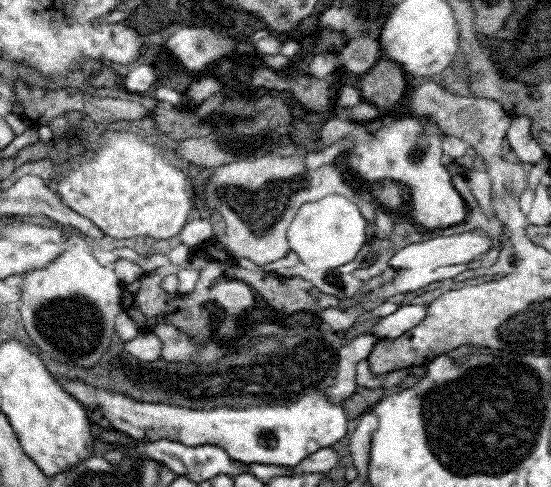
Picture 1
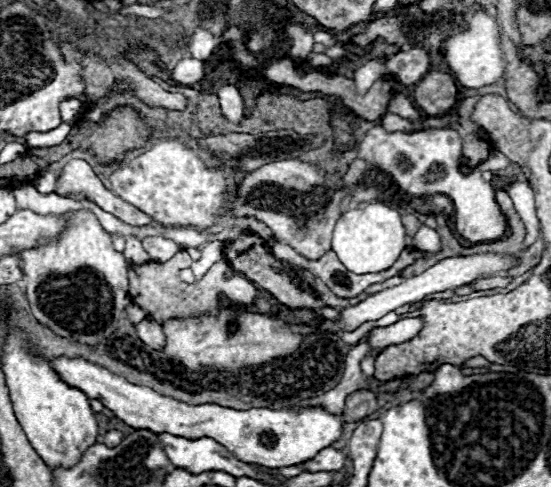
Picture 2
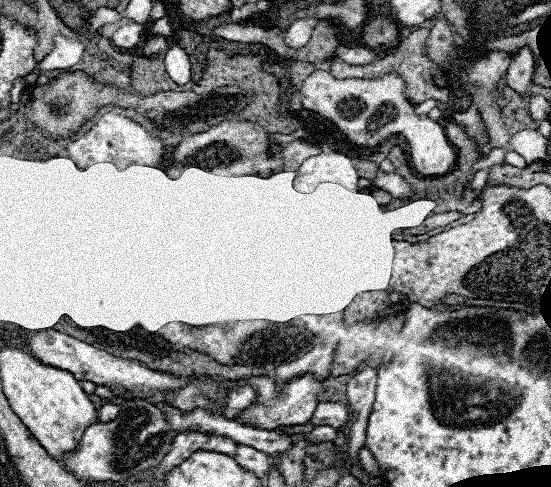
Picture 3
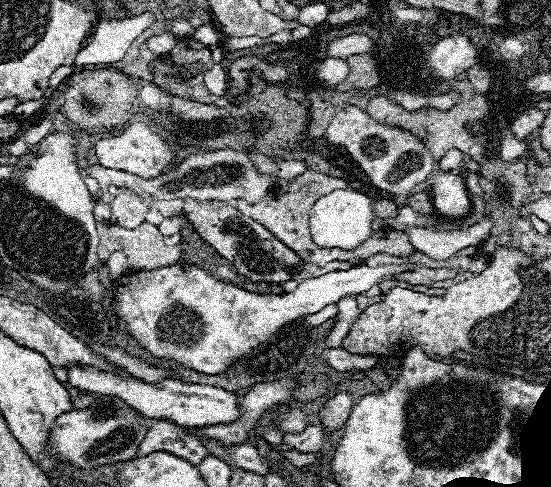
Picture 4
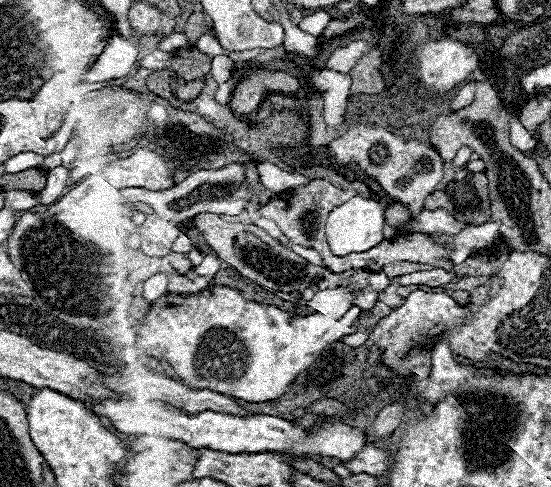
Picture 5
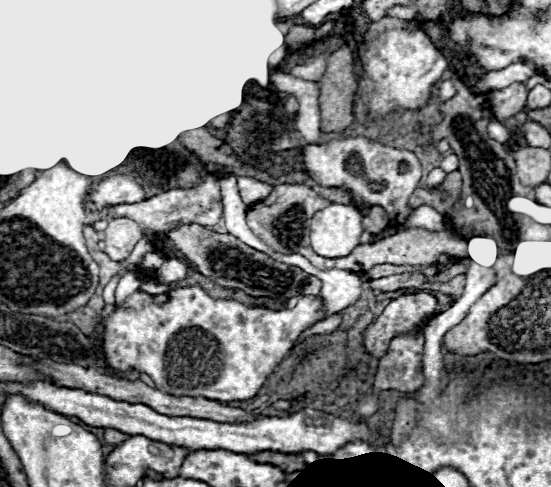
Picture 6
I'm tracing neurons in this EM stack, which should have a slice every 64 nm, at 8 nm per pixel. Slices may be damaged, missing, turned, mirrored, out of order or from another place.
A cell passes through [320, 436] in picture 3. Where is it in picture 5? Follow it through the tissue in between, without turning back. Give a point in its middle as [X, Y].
[365, 483]

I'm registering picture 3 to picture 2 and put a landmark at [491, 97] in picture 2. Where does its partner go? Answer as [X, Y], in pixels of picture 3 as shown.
[435, 33]

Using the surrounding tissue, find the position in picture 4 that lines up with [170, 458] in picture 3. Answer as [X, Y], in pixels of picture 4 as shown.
[133, 456]

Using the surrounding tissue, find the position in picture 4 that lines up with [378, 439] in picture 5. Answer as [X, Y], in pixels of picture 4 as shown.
[333, 420]

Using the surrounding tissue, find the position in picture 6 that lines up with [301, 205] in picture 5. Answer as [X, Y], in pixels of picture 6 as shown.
[282, 213]

